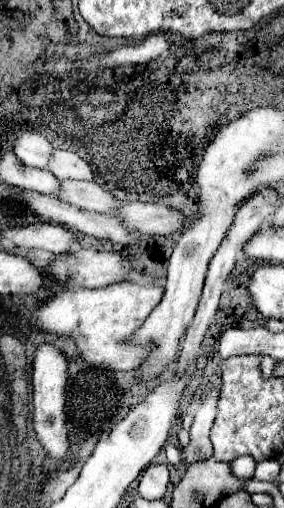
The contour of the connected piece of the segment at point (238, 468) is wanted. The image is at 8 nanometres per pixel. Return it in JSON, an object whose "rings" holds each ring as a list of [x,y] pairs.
{"rings":[[[241,456],[241,458],[237,458],[237,460],[231,462],[233,474],[241,476],[241,478],[251,478],[253,472],[255,472],[255,466],[257,466],[257,462],[251,456]]]}

